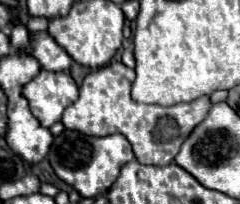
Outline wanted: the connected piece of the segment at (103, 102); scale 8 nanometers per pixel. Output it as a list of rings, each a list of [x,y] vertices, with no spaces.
[[[111,62],[105,68],[87,74],[79,88],[79,98],[65,108],[61,122],[65,124],[65,128],[83,132],[87,136],[123,134],[131,142],[137,162],[167,166],[177,156],[179,144],[183,144],[183,140],[191,134],[191,128],[195,128],[195,124],[199,124],[207,116],[211,102],[207,96],[201,96],[193,102],[177,104],[171,108],[157,104],[139,106],[131,98],[133,80],[135,72],[121,62]]]

